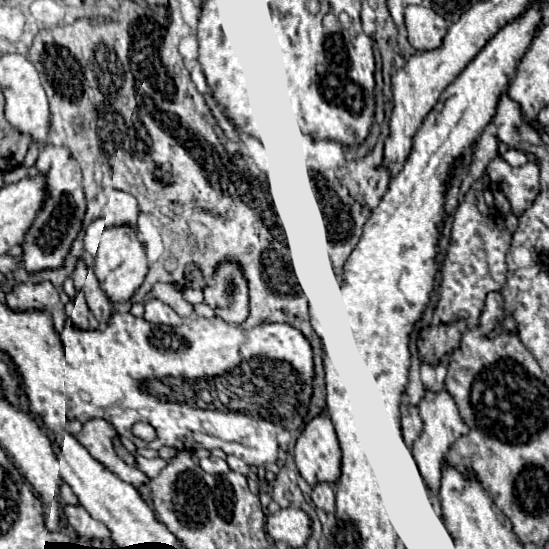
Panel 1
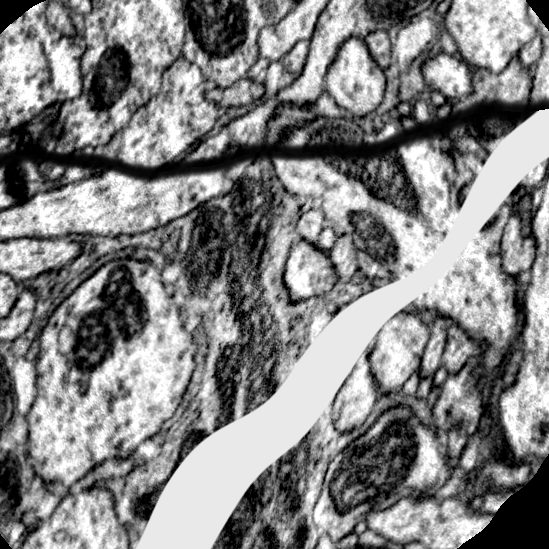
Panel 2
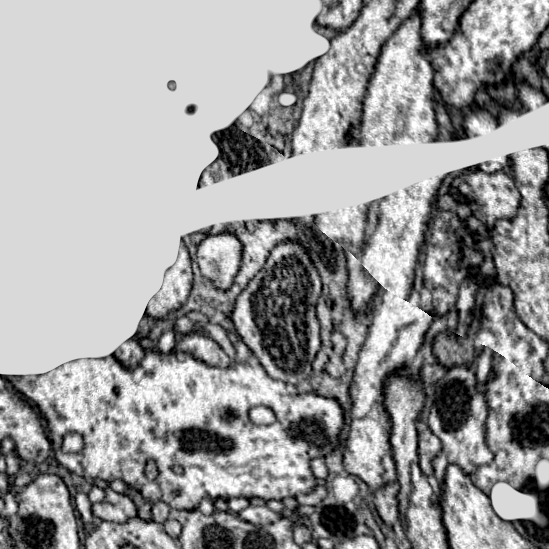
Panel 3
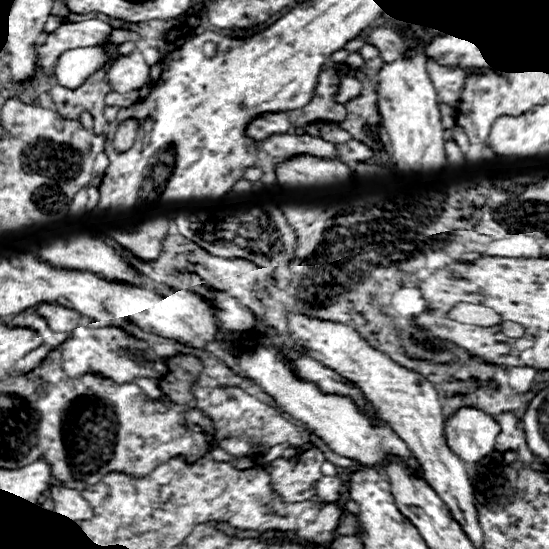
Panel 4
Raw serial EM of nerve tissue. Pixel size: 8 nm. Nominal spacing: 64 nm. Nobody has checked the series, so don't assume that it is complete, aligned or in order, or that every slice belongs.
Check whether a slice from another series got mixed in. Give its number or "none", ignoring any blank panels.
none

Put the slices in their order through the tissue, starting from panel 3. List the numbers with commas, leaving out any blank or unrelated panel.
3, 4, 1, 2

